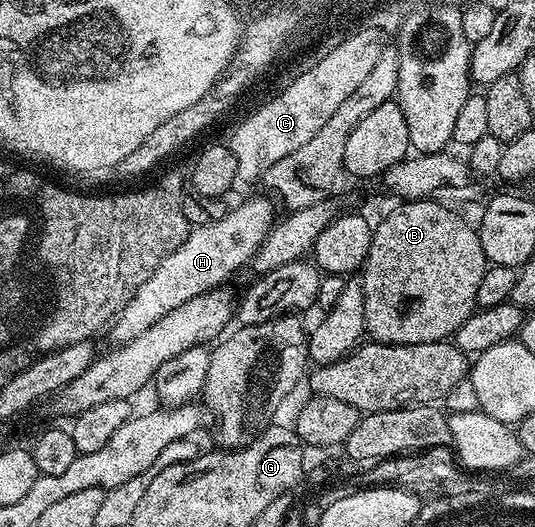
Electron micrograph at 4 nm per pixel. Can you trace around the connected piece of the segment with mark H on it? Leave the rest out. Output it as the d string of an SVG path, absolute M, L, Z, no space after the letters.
M252 197L242 202L237 209L236 206L229 208L228 214L222 219L197 224L189 232L182 247L170 251L170 255L166 255L166 259L154 267L136 294L116 314L110 325L115 344L122 346L130 339L142 335L142 331L154 327L162 315L170 315L174 307L182 307L182 303L198 295L221 288L231 273L238 272L243 265L245 268L274 224L272 205L267 201L269 198L264 197Z

